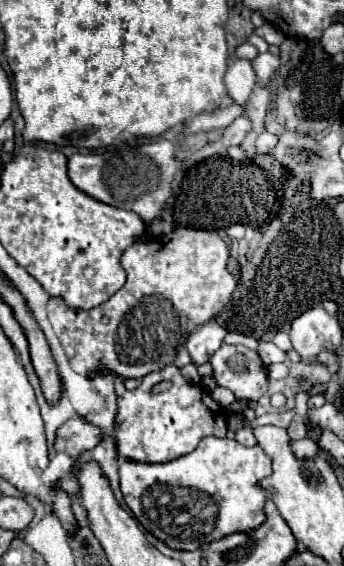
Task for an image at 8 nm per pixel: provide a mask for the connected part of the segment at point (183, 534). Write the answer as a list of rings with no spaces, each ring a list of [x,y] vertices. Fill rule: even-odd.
[[[215,436],[203,438],[193,452],[183,454],[171,462],[149,464],[137,460],[121,460],[119,464],[125,504],[131,508],[147,532],[175,550],[197,550],[199,546],[233,534],[235,530],[253,530],[259,526],[259,522],[263,522],[265,494],[257,488],[257,482],[261,478],[267,478],[267,474],[271,474],[271,458],[263,452],[261,446],[249,448],[237,440]]]

